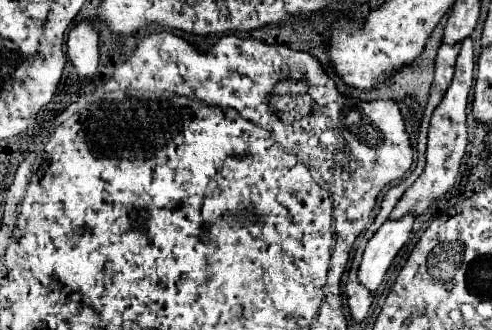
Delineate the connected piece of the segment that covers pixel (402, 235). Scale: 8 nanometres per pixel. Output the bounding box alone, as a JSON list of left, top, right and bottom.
[358,213,416,291]

